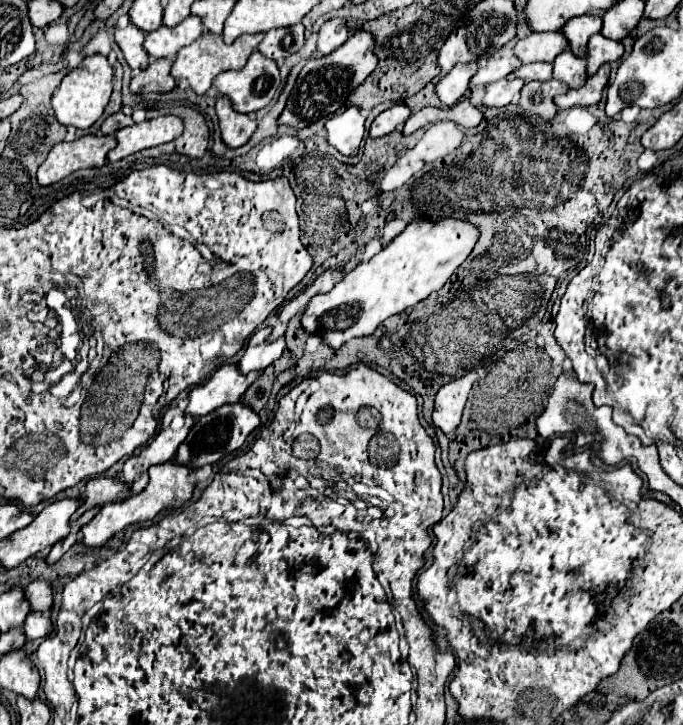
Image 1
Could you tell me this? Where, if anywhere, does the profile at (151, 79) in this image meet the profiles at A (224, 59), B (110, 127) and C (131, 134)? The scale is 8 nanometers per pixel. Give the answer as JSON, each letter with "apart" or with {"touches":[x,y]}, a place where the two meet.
{"A":{"touches":[170,70]},"B":"apart","C":"apart"}

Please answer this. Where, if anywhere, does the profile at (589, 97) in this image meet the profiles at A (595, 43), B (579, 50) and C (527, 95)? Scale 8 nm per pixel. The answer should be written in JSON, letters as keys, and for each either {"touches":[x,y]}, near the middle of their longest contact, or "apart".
{"A":{"touches":[598,68]},"B":"apart","C":{"touches":[556,96]}}

